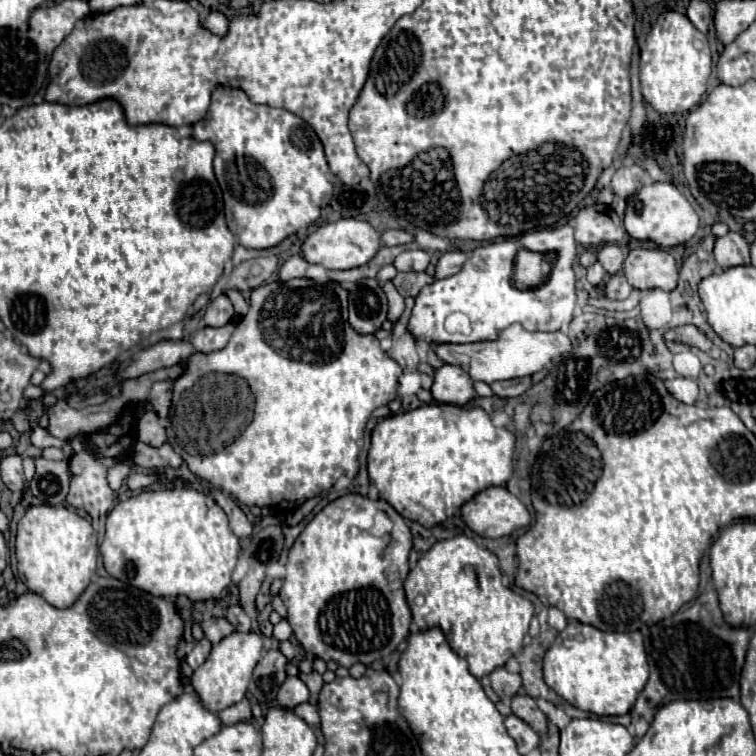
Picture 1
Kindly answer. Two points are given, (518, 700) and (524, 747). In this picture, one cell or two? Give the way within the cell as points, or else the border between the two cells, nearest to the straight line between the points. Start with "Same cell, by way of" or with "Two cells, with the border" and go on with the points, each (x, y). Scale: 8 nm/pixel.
Two cells, with the border (513, 714), (519, 717), (521, 721), (527, 723), (529, 727), (532, 727), (533, 731), (536, 731), (541, 737)

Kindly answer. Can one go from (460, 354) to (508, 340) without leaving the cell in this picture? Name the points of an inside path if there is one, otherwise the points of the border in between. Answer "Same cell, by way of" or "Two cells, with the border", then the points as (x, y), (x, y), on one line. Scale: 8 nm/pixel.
Same cell, by way of (498, 364)

